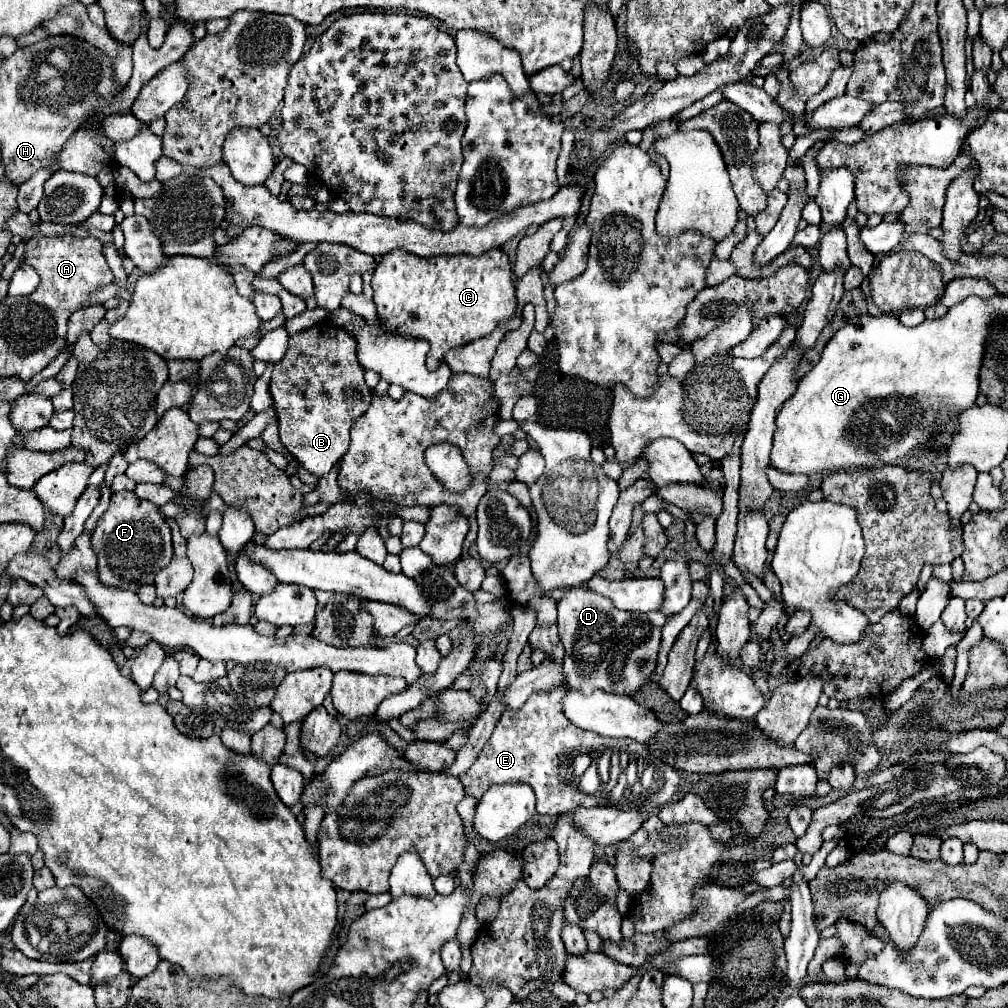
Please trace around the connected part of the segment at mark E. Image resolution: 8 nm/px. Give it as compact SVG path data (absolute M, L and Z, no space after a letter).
M558 686L552 692L538 692L528 698L528 702L520 710L504 710L492 738L480 752L478 760L472 764L472 768L460 776L460 782L464 784L464 790L468 796L480 800L482 794L496 784L506 782L524 782L532 786L536 798L538 798L538 812L546 816L564 814L576 806L598 806L598 798L582 794L576 786L566 784L564 776L560 776L558 768L564 772L568 766L566 761L570 756L578 752L596 752L604 748L612 750L632 750L634 742L628 742L626 738L604 738L596 732L582 730L574 726L562 710L562 698L566 696L568 686Z

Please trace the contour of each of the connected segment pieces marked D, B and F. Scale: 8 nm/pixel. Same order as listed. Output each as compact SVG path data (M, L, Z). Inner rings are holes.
M582 586L570 588L558 602L558 630L566 648L564 674L570 688L590 694L594 690L606 690L612 694L634 696L652 676L658 658L660 630L666 616L660 612L632 614L616 610L610 598L584 590ZM618 658L618 664L614 664ZM594 668L600 674L592 674Z
M320 322L304 332L290 336L284 358L274 364L270 394L278 412L282 444L302 464L302 468L318 478L326 476L332 466L346 454L350 444L350 426L368 410L372 400L372 390L366 386L364 370L356 360L354 336L350 336L342 326L336 326L332 322Z
M116 492L108 510L98 520L92 534L92 548L98 556L100 582L136 592L144 584L154 584L156 574L170 564L172 534L152 502L138 498L134 492Z

